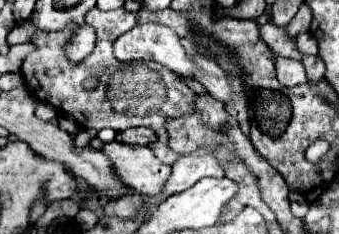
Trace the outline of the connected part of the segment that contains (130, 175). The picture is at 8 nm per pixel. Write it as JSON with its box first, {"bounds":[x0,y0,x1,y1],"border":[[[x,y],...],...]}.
{"bounds":[103,143,171,195],"border":[[[107,143],[103,153],[113,161],[123,183],[143,195],[159,195],[171,175],[171,167],[161,163],[149,147]]]}

